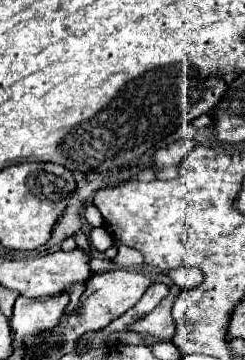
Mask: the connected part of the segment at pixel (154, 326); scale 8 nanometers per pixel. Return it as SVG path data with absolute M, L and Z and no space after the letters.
M169 286L169 294L159 302L159 306L145 314L142 320L133 323L129 329L133 332L142 332L142 334L153 334L155 338L163 340L173 340L175 336L175 320L171 316L173 302L177 298L177 286Z

